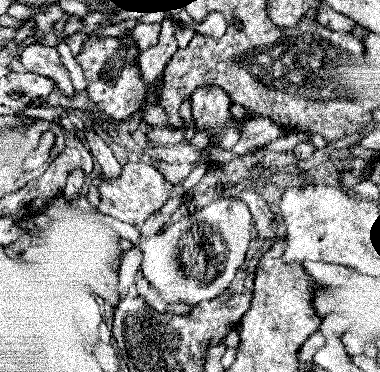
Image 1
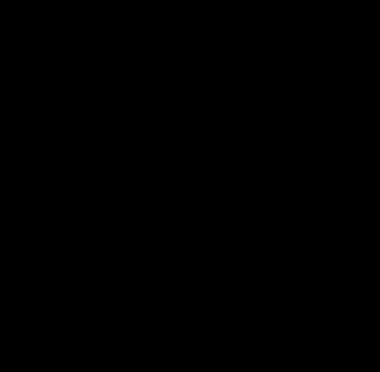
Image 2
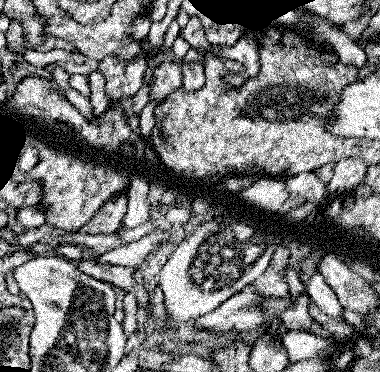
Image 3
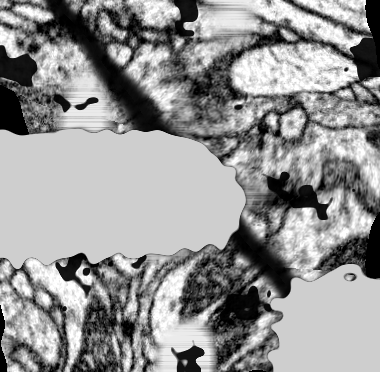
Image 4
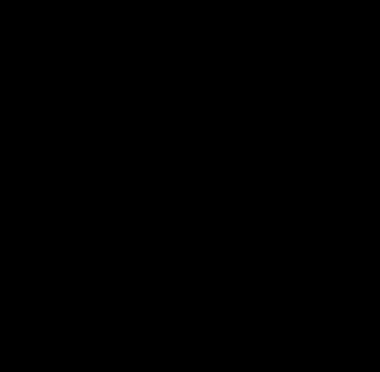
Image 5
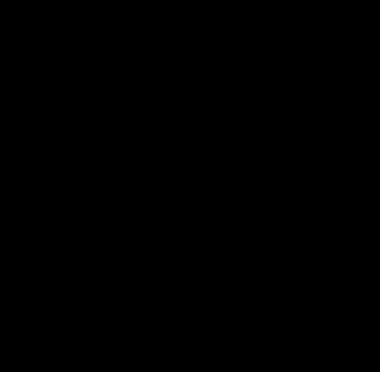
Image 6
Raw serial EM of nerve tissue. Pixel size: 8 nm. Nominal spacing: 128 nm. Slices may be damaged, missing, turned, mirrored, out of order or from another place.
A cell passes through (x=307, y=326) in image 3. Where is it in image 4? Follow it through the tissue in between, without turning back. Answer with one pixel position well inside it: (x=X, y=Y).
(x=240, y=329)

